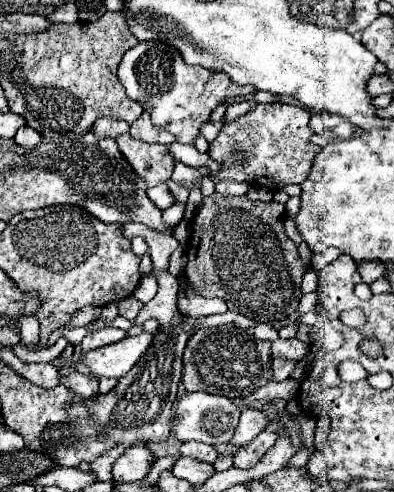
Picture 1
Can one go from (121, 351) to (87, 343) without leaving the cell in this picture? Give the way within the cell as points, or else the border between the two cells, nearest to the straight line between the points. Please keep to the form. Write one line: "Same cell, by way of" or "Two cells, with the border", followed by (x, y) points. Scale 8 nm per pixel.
Two cells, with the border (84, 353), (96, 350), (96, 348), (103, 348), (104, 346), (115, 344), (116, 342), (123, 340), (127, 336)

